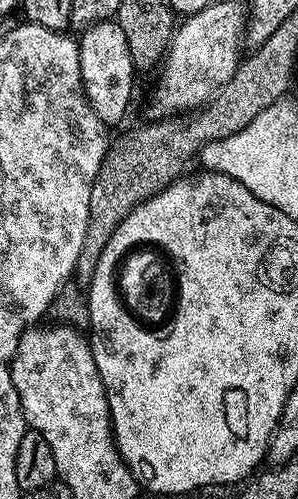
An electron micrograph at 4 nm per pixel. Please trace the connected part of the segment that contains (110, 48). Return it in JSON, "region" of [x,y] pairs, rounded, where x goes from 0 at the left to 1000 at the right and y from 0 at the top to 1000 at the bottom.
{"region":[[[376,38],[295,50],[265,72],[265,132],[275,144],[282,188],[319,228],[359,253],[393,248],[433,224],[446,200],[446,144],[453,130],[413,60]]]}

